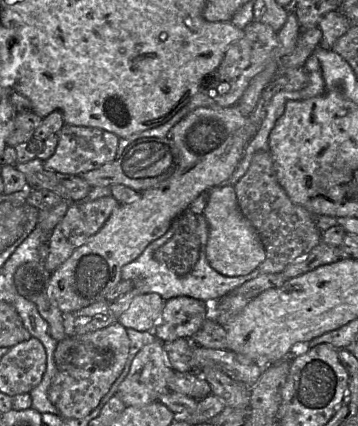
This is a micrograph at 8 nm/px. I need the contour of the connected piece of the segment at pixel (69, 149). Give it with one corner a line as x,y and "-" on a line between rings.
64,124
57,133
58,143
54,154
43,161
44,167
56,173
78,175
97,169
117,157
119,138
100,128

